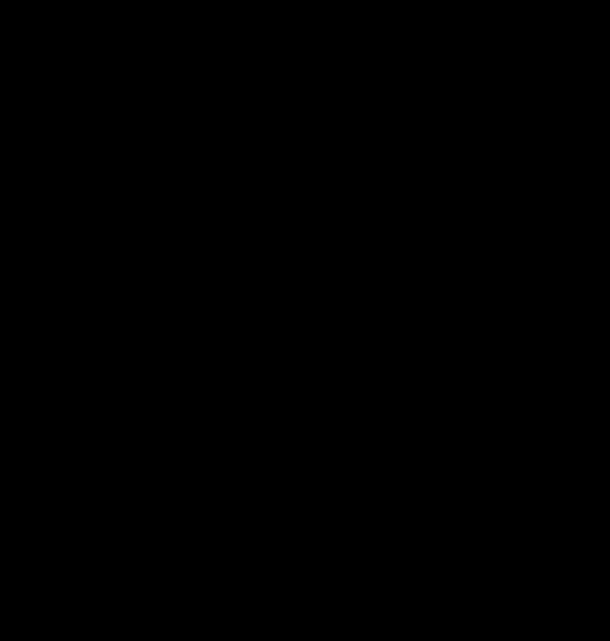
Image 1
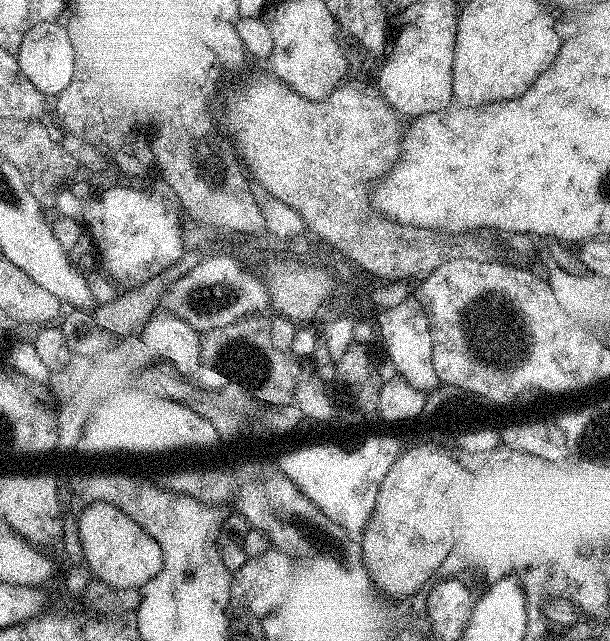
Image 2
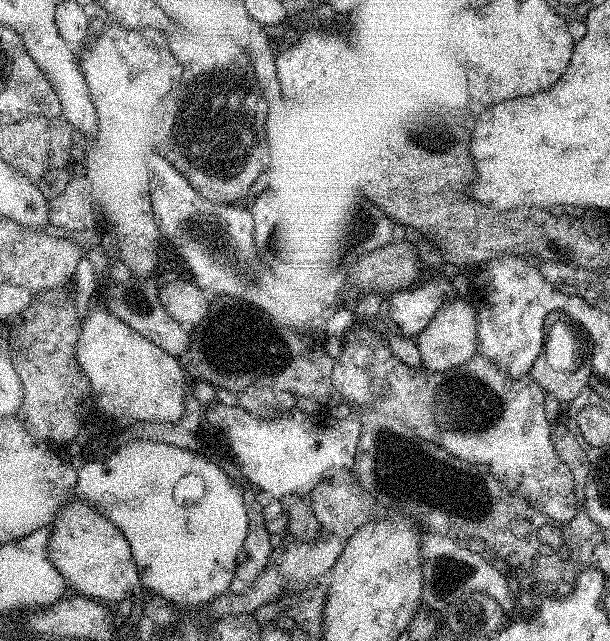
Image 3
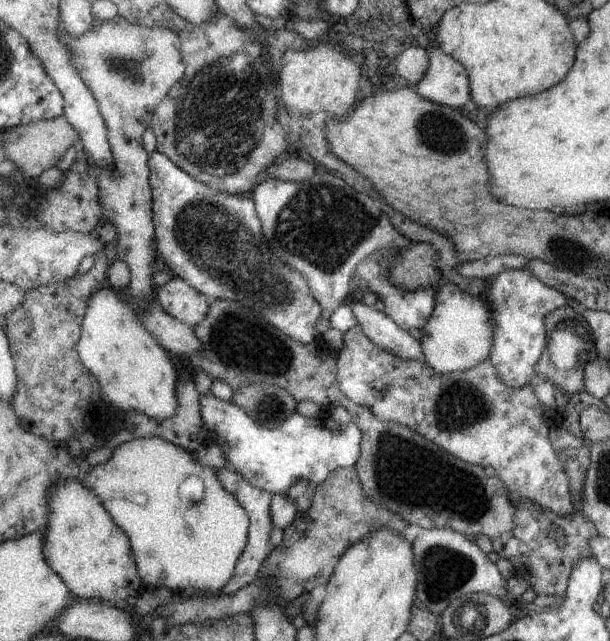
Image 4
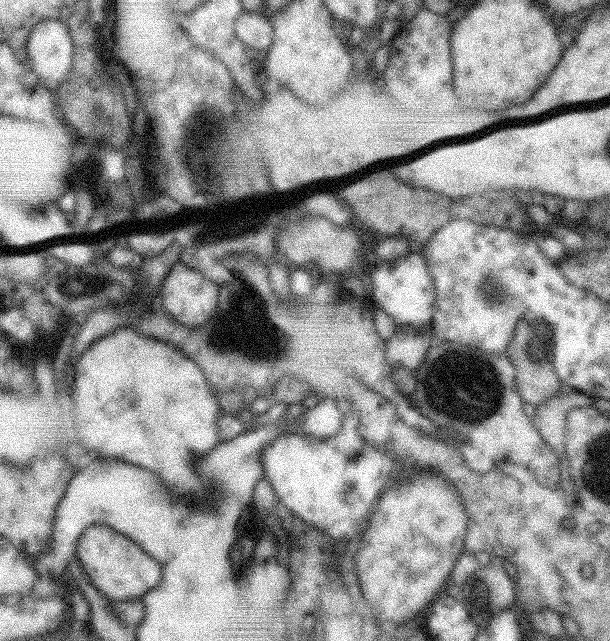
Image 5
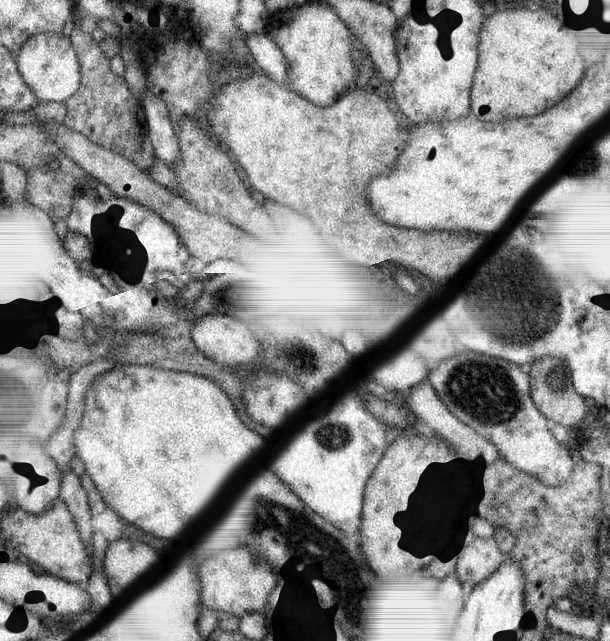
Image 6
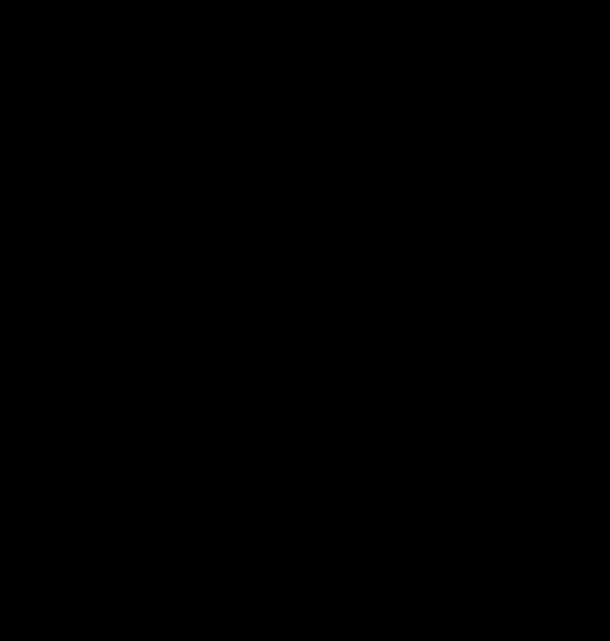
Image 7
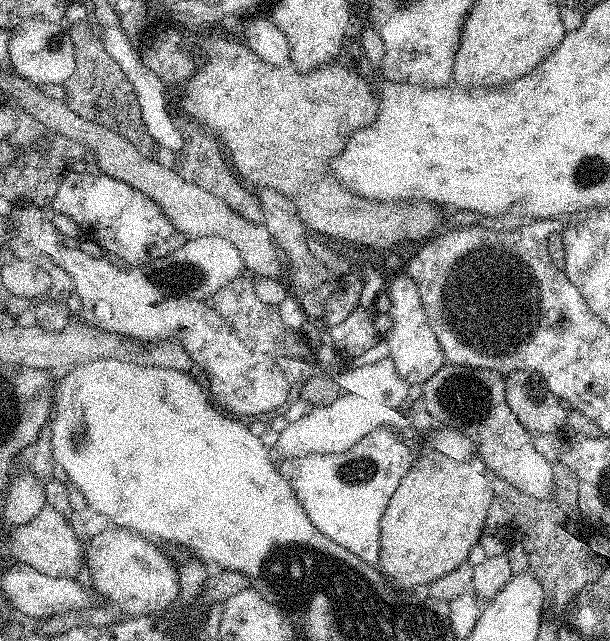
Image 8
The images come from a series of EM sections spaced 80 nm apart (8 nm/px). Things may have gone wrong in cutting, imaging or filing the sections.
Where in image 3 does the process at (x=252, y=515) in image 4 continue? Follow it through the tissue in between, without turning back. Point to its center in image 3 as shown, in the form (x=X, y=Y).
(x=257, y=554)

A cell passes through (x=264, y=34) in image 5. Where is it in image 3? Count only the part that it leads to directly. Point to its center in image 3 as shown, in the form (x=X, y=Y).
(x=261, y=7)

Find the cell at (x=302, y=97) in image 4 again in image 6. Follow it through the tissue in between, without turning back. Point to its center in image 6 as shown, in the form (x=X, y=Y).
(x=317, y=46)

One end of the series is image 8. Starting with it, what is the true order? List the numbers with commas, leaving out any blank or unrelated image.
8, 6, 2, 5, 3, 4

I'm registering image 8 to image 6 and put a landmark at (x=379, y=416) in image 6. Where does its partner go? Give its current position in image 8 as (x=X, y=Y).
(x=401, y=449)

